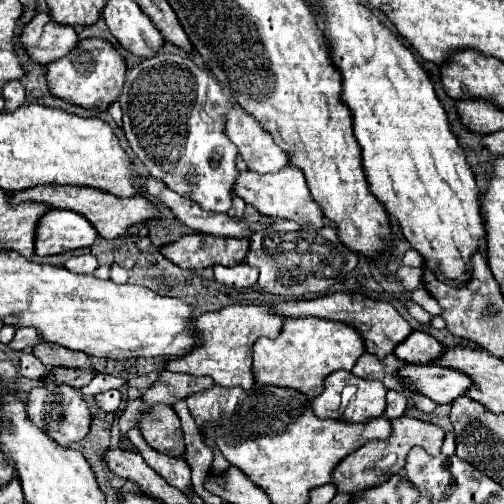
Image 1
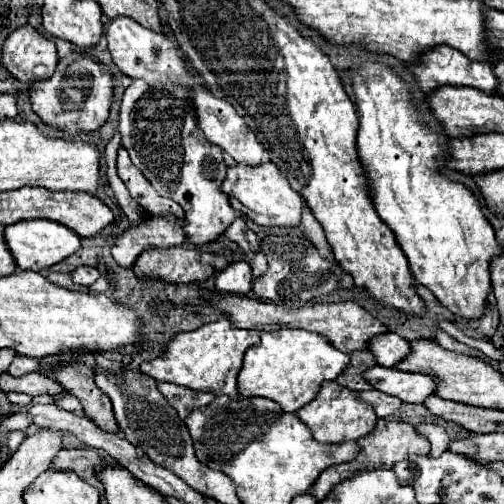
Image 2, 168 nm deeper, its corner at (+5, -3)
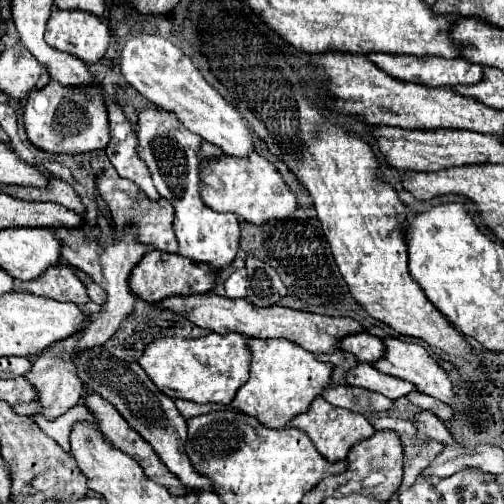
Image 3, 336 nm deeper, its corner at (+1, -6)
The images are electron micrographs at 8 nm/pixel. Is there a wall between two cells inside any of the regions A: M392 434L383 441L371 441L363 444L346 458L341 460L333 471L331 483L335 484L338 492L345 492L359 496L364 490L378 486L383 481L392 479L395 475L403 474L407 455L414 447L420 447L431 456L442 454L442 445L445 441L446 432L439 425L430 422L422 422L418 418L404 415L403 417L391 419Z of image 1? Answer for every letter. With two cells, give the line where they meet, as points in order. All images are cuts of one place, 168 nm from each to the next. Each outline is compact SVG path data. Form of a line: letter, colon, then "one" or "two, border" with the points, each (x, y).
A: one

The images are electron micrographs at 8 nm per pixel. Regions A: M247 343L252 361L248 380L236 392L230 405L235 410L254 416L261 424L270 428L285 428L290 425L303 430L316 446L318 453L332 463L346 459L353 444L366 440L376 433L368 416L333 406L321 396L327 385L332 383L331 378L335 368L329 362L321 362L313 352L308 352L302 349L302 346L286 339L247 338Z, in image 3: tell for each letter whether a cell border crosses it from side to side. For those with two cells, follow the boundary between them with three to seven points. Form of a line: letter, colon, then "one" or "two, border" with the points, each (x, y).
A: two, border (320, 396), (304, 412), (298, 413), (289, 424)

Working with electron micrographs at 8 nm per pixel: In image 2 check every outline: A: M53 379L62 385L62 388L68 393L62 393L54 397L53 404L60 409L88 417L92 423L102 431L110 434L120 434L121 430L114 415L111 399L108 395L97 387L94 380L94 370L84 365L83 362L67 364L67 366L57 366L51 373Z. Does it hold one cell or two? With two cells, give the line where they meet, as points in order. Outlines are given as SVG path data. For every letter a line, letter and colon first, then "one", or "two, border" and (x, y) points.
A: two, border (68, 393), (70, 392), (81, 404), (85, 415)

